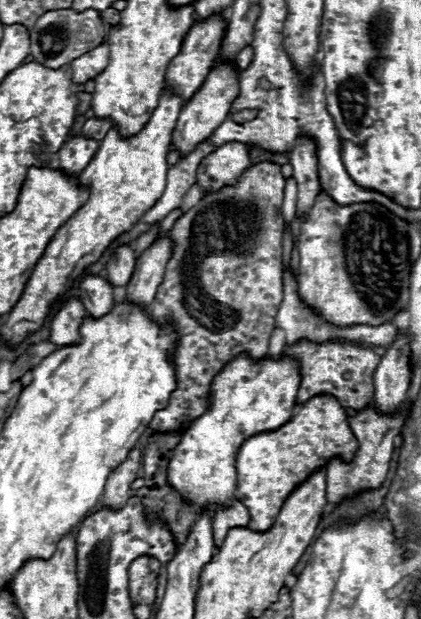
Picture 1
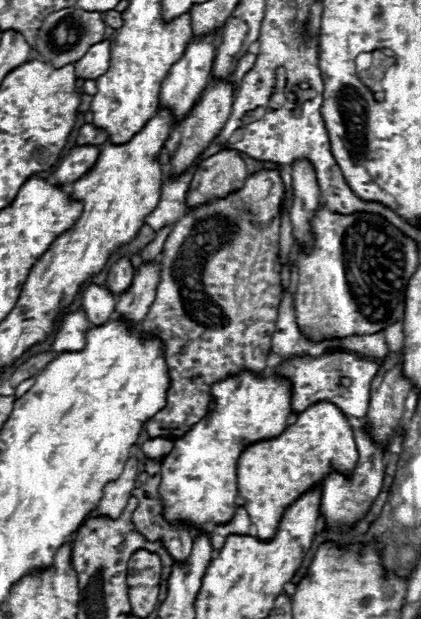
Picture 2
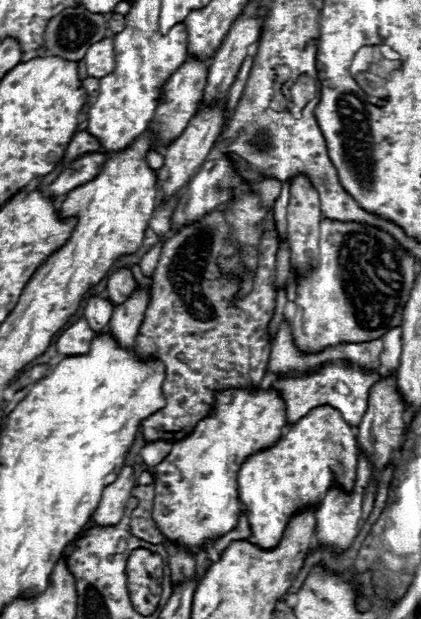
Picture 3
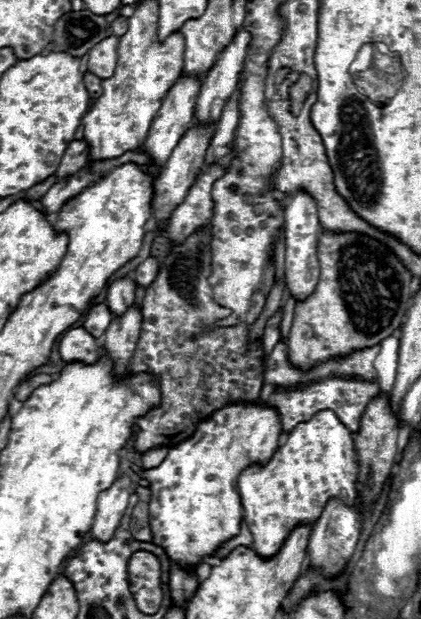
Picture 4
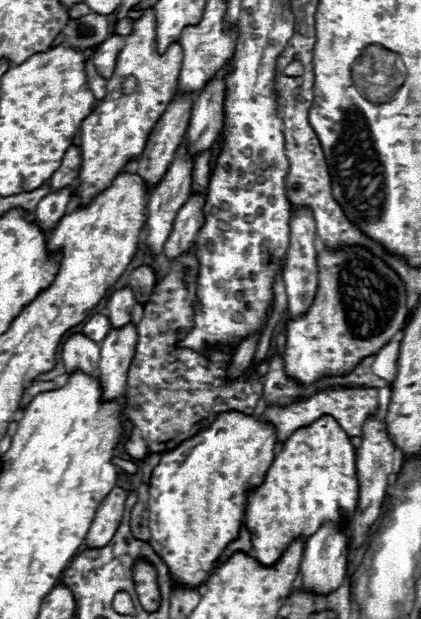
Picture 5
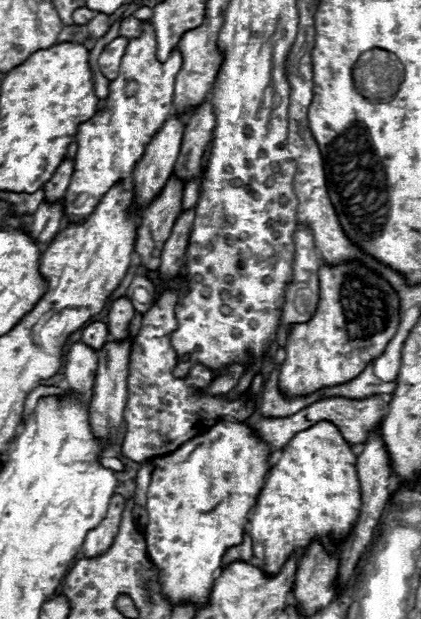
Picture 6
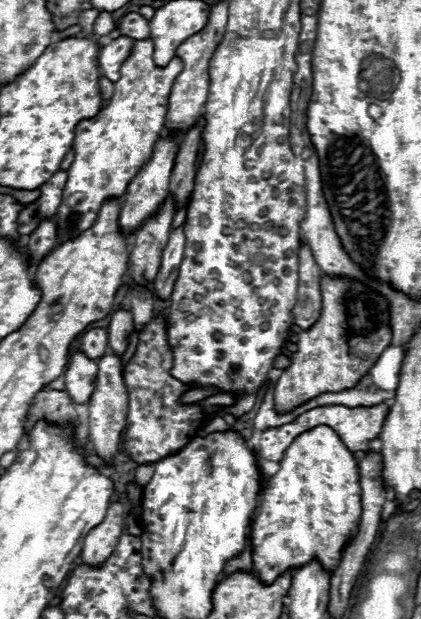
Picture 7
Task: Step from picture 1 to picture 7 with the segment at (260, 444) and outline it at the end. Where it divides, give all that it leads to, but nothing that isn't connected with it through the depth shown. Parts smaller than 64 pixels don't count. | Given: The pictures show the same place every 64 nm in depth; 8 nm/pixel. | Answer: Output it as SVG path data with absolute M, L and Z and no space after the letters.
M322 424L302 432L286 448L278 472L260 494L250 526L254 572L262 582L272 584L288 568L296 570L314 556L322 560L324 568L334 570L346 540L358 530L360 512L360 480L354 454L330 426Z

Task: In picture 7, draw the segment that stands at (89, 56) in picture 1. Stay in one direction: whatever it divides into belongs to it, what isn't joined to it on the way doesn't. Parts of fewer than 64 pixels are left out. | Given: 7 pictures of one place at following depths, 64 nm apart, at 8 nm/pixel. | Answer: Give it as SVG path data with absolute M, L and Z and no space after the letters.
M120 36L120 38L112 40L110 44L106 44L98 56L100 72L106 78L110 78L112 82L116 82L120 78L120 66L126 60L126 56L130 56L132 46L134 46L134 40L128 36Z

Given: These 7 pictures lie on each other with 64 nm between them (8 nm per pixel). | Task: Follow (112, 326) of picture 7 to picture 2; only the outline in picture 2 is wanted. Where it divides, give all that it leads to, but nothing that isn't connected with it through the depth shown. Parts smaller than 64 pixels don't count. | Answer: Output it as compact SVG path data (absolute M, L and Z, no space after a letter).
M122 256L122 258L118 258L118 260L108 268L106 286L110 288L110 292L122 294L126 288L130 288L132 278L134 278L132 262L130 262L126 256Z

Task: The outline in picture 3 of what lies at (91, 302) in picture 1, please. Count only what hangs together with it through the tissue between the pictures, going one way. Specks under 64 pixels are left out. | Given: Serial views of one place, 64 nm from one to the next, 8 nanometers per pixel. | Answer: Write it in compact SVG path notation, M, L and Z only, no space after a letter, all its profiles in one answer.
M90 296L86 300L86 306L84 306L84 318L86 322L90 324L90 328L98 334L98 332L104 332L110 318L112 318L112 310L114 310L114 304L102 296Z

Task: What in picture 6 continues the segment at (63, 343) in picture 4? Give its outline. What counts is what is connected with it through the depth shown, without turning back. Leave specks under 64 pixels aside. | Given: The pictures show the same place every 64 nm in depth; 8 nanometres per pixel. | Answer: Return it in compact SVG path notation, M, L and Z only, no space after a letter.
M74 342L70 344L66 356L64 356L64 376L70 386L70 390L78 394L86 394L94 386L98 368L98 354L88 344Z

